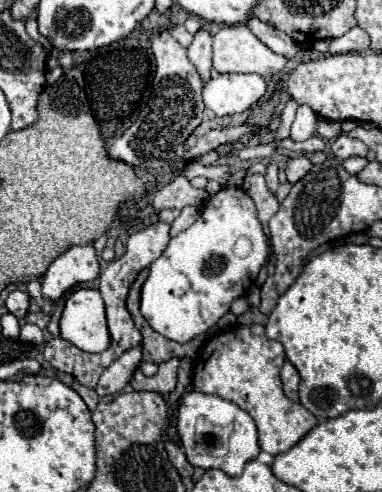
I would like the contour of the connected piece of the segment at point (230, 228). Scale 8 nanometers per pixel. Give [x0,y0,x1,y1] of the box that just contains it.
[141,186,269,344]

